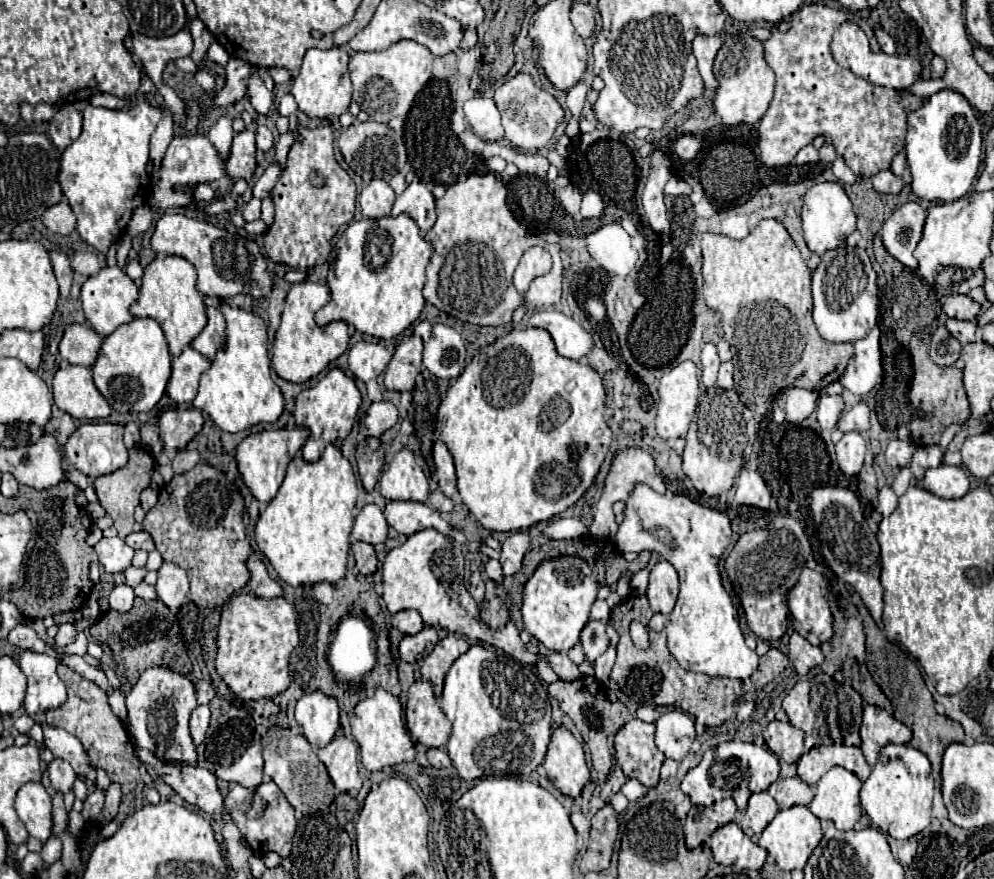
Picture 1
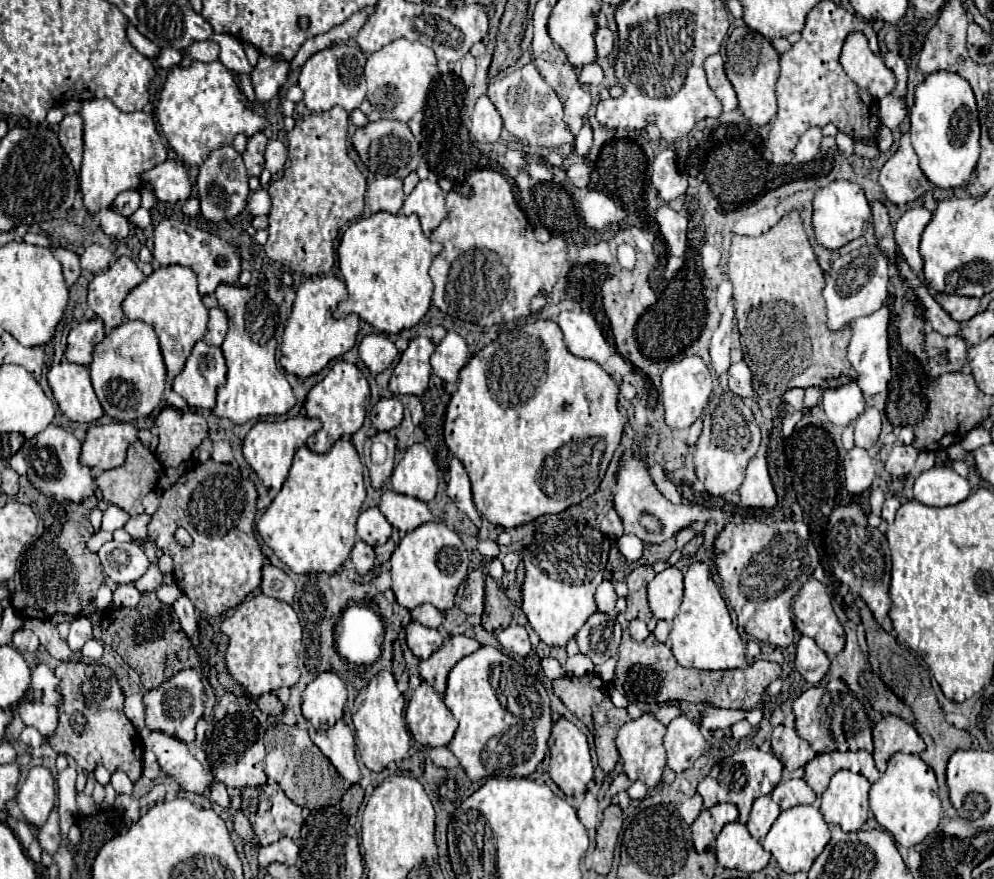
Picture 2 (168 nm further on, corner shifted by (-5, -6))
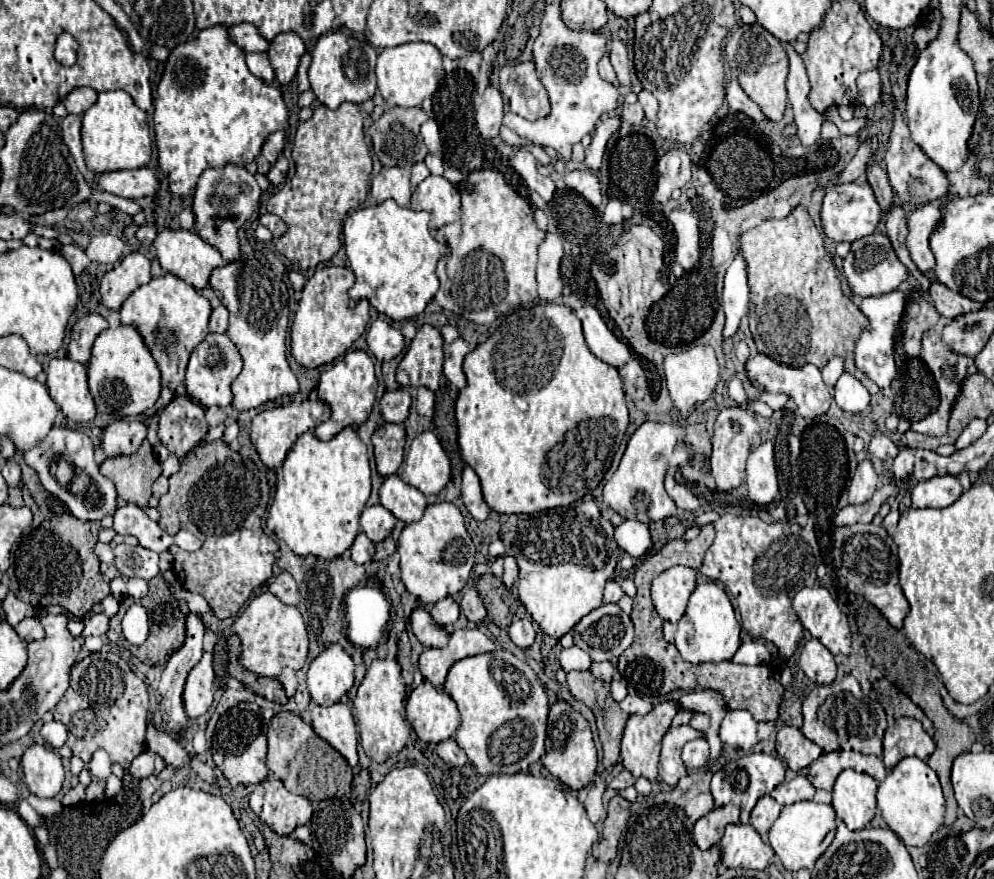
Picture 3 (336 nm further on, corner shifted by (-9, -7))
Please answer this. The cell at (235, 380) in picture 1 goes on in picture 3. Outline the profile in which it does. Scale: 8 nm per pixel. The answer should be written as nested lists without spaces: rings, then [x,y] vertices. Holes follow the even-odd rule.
[[[239,259],[231,261],[223,267],[217,267],[211,271],[209,287],[215,291],[215,295],[221,299],[223,307],[229,311],[229,339],[237,345],[241,357],[243,357],[243,371],[233,381],[233,407],[235,409],[255,409],[267,401],[275,401],[281,395],[295,395],[299,391],[299,383],[295,373],[291,371],[287,363],[287,329],[289,329],[289,309],[287,309],[287,285],[283,279],[279,279],[269,265],[263,265],[259,259]]]

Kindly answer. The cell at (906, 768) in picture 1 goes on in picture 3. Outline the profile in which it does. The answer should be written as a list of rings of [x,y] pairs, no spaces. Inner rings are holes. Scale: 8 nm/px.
[[[903,757],[887,775],[887,779],[879,783],[877,807],[889,829],[895,831],[907,847],[923,847],[943,825],[945,815],[945,799],[937,773],[923,759]]]

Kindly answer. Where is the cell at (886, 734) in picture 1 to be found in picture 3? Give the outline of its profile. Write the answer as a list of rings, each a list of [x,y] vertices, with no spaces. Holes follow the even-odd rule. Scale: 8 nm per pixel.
[[[901,717],[885,731],[883,749],[883,763],[887,771],[891,771],[903,757],[915,755],[927,759],[935,751],[935,743],[917,719]]]

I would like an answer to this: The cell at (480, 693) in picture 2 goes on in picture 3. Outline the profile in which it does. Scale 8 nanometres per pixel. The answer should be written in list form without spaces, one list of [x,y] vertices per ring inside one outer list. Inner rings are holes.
[[[499,649],[471,659],[461,659],[447,673],[445,693],[453,697],[463,719],[455,741],[481,775],[527,773],[529,765],[543,757],[549,713],[545,687],[533,669],[511,651]],[[513,725],[517,727],[511,729]]]

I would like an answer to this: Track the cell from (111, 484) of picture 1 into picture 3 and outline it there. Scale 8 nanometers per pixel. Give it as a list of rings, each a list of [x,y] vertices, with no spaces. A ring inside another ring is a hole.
[[[145,439],[133,455],[107,457],[101,463],[101,473],[115,481],[119,497],[145,509],[151,497],[151,483],[161,475],[161,467]]]

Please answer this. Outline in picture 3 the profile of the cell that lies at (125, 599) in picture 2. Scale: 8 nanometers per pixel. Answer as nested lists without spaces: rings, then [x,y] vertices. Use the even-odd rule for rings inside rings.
[[[129,577],[129,579],[127,579],[127,591],[129,591],[129,595],[131,595],[135,601],[139,601],[141,597],[147,595],[147,581],[141,579],[141,577]]]

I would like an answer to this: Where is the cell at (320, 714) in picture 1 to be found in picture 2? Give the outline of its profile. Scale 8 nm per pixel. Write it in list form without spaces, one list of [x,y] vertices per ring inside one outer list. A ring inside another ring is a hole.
[[[333,672],[319,674],[303,692],[303,716],[315,730],[329,728],[343,718],[347,704],[347,688],[343,680]]]

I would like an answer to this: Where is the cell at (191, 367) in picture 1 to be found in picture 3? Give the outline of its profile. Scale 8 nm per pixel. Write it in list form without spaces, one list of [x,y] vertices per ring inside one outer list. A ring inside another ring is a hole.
[[[209,333],[191,353],[189,365],[187,365],[187,375],[185,375],[185,389],[189,397],[193,397],[199,405],[203,407],[227,407],[233,401],[231,393],[231,383],[233,379],[241,373],[243,361],[241,355],[235,347],[235,343],[225,335],[225,333]]]

